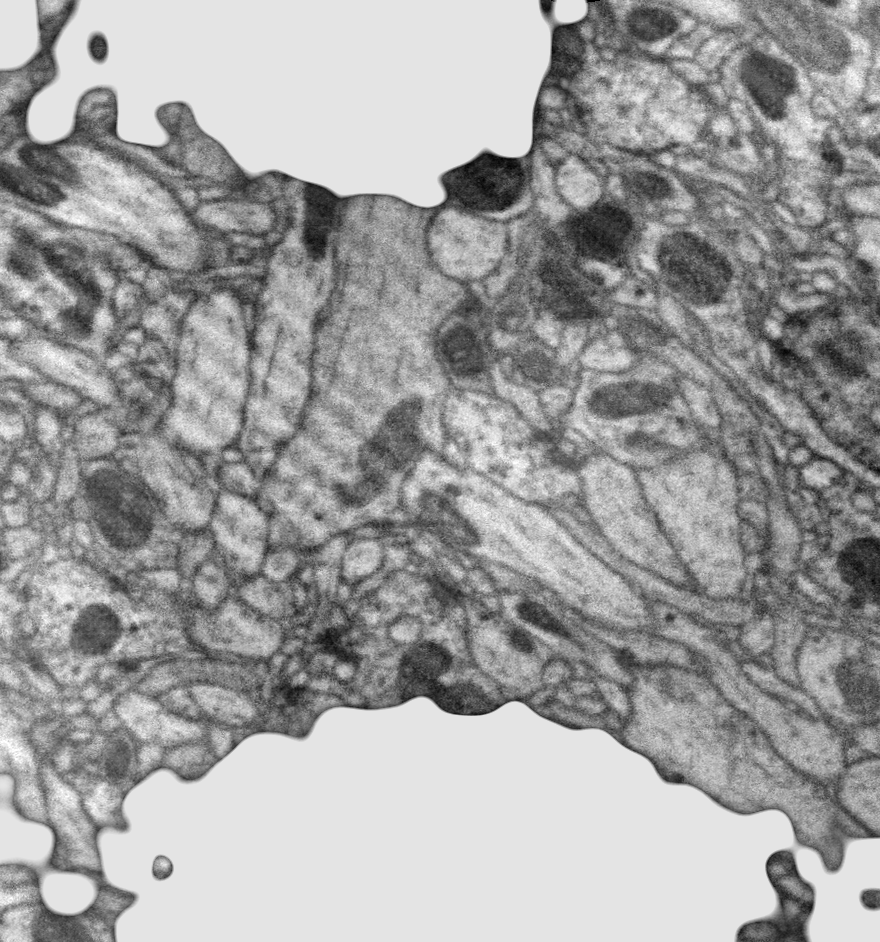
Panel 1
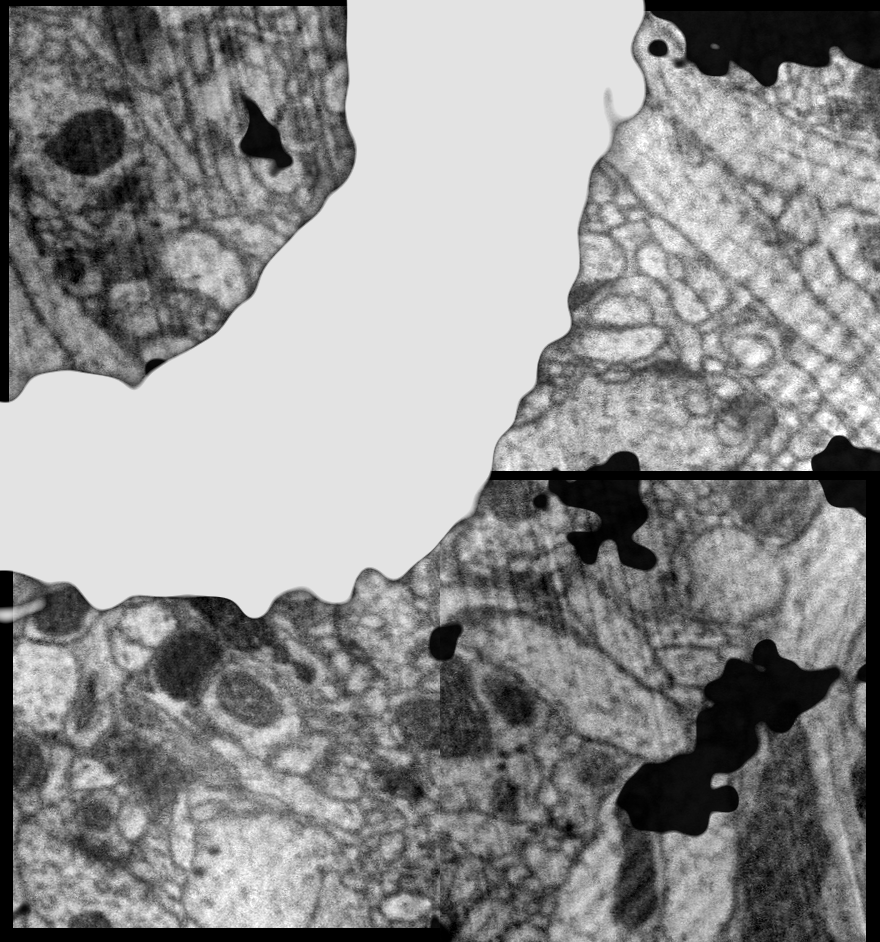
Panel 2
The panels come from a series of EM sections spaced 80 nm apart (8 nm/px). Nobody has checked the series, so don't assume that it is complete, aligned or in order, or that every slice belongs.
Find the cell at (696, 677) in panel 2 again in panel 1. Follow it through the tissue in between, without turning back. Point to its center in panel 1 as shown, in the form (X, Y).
(245, 216)

